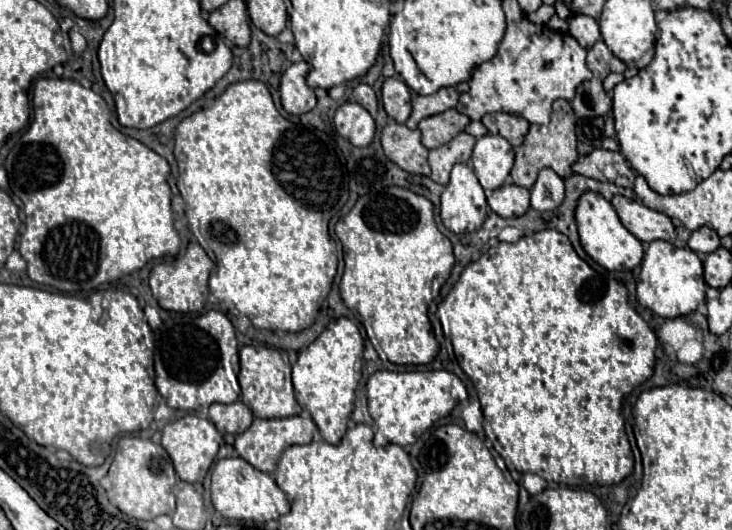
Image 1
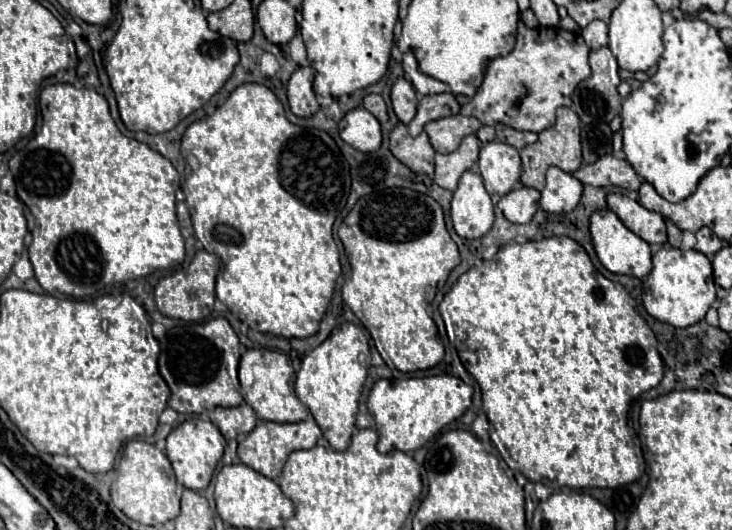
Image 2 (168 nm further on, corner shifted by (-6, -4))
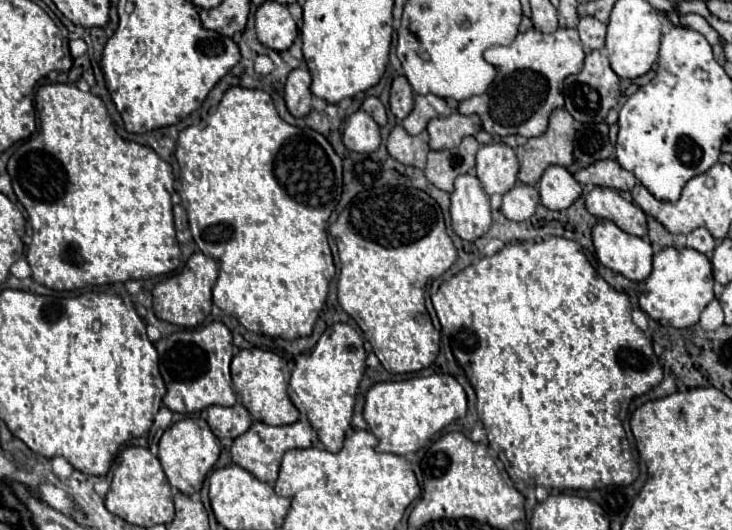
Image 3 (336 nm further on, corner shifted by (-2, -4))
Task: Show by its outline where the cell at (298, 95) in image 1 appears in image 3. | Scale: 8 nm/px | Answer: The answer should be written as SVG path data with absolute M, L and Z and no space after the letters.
M295 69L289 73L283 88L283 98L293 117L305 117L311 111L311 73L307 69Z

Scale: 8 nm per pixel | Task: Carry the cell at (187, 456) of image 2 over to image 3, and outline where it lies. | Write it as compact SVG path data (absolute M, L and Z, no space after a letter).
M191 417L181 419L175 425L171 425L159 441L159 461L163 465L163 471L171 487L185 495L193 495L201 489L207 473L217 463L217 459L219 459L219 441L203 419Z

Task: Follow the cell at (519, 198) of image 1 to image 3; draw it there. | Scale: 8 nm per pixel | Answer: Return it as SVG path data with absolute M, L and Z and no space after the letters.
M533 185L513 187L503 195L501 213L511 221L527 221L539 203L539 191Z

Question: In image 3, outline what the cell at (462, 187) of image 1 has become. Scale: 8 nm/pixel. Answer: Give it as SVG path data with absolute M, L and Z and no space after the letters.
M459 175L451 193L453 231L465 241L477 241L491 227L489 197L475 175Z

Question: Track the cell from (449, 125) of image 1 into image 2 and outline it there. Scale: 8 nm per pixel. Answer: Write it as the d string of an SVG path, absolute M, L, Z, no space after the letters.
M451 115L437 121L431 121L425 125L425 131L431 139L431 145L439 153L451 153L459 147L463 137L477 133L481 127L481 121L475 117L465 115Z

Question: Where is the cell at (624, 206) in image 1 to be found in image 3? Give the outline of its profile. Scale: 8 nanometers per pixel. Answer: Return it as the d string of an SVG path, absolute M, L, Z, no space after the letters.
M593 187L585 193L587 209L601 219L611 219L619 223L623 231L639 237L647 237L647 217L645 213L631 201L625 201L619 191L609 187Z

